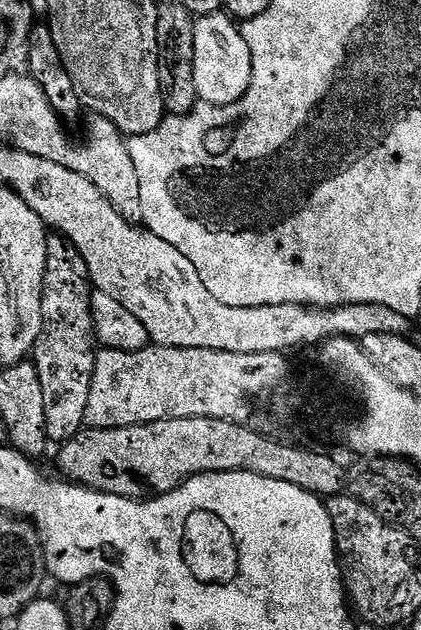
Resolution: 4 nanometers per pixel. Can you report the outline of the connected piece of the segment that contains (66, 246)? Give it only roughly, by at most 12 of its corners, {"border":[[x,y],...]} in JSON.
{"border":[[52,233],[33,361],[45,428],[85,426],[97,353],[81,252]]}

